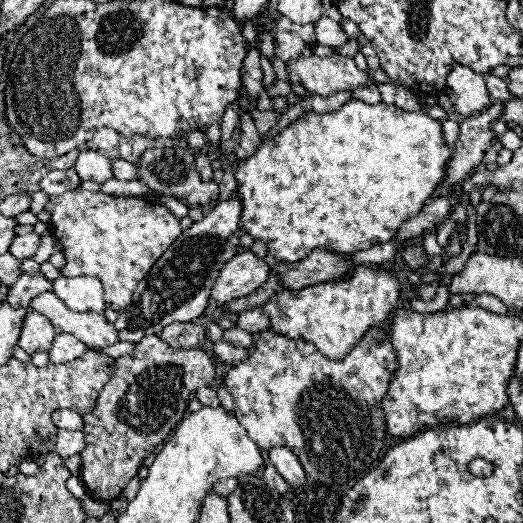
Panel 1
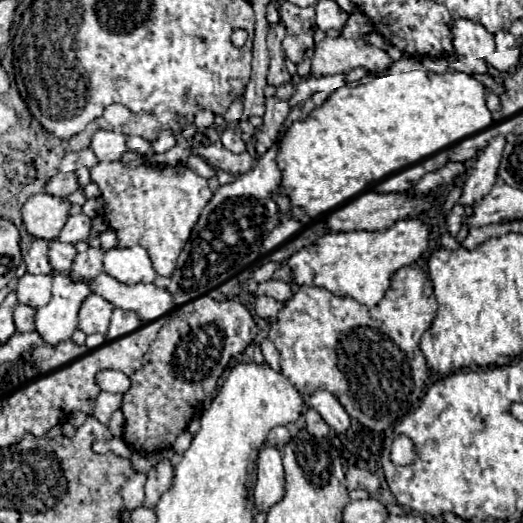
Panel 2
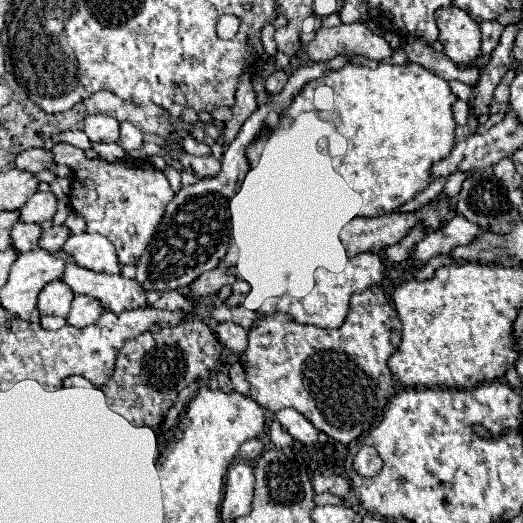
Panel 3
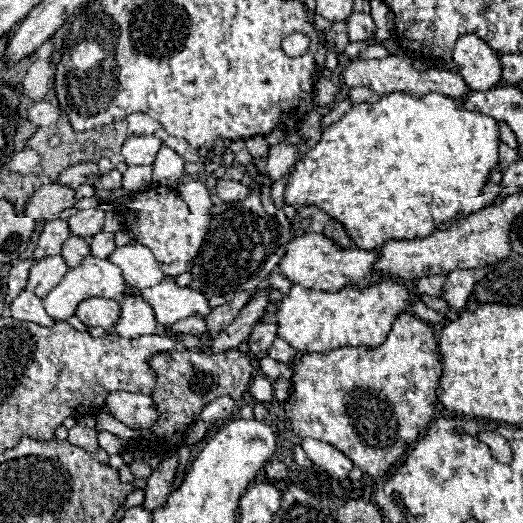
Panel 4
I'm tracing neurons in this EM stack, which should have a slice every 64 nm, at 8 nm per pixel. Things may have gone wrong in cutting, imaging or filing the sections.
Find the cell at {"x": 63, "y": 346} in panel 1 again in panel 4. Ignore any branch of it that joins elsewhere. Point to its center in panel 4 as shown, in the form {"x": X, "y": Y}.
{"x": 136, "y": 319}

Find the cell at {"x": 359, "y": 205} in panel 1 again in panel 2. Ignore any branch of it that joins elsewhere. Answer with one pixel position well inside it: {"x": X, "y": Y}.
{"x": 393, "y": 148}

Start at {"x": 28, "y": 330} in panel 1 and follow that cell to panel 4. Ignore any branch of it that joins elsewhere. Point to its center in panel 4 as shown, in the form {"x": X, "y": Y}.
{"x": 97, "y": 312}

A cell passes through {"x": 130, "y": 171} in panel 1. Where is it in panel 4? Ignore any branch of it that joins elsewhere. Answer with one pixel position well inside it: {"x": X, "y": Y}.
{"x": 169, "y": 167}

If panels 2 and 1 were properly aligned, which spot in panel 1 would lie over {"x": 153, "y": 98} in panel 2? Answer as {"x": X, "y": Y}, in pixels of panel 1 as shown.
{"x": 146, "y": 124}

